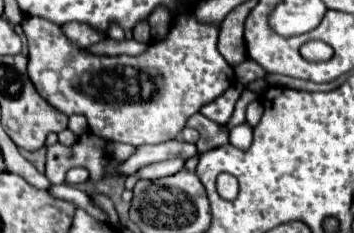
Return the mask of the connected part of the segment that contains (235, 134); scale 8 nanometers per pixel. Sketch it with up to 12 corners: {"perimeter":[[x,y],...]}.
{"perimeter":[[242,123],[229,132],[238,149],[252,145],[252,127]]}

